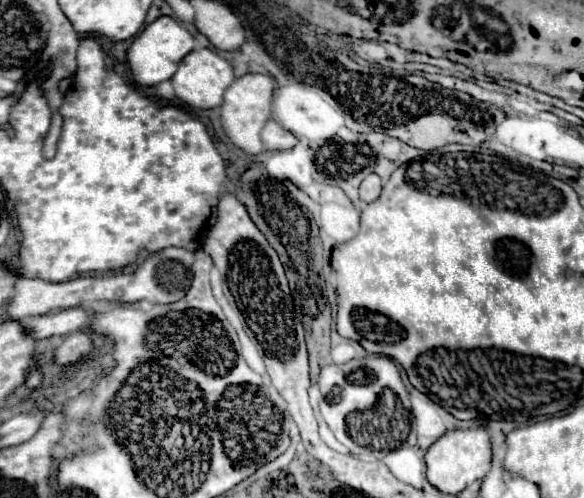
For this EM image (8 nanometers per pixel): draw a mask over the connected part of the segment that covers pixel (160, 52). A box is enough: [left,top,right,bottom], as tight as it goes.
[128,17,194,85]

